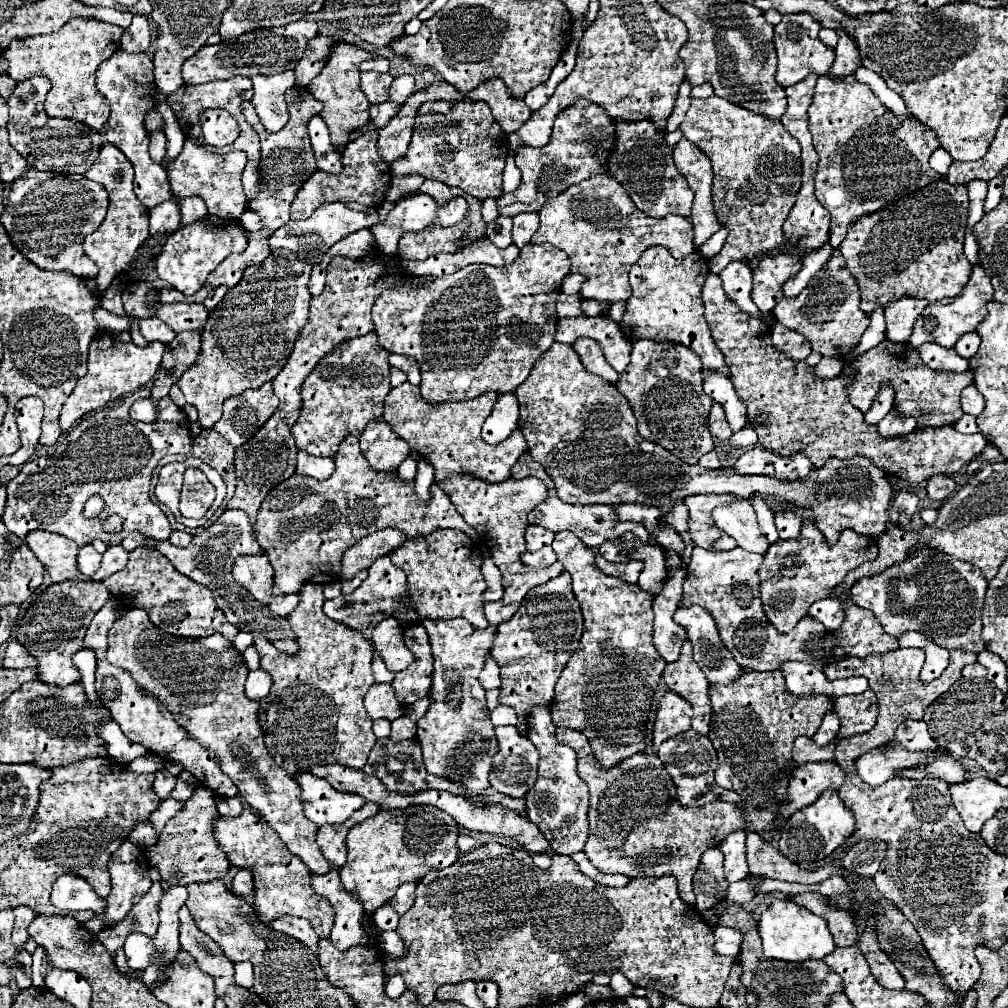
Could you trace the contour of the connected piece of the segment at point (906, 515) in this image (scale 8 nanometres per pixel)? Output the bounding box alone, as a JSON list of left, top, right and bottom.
[890,493,918,525]

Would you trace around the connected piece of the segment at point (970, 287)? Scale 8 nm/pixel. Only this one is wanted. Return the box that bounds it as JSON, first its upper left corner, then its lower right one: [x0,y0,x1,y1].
[908,265,994,347]

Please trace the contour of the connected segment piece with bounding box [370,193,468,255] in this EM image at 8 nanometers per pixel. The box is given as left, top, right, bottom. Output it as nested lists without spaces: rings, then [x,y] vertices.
[[[416,193],[416,195],[408,195],[402,197],[400,201],[396,201],[396,205],[390,209],[390,213],[386,215],[384,221],[376,223],[370,231],[376,237],[376,245],[384,255],[396,255],[398,251],[398,241],[404,233],[408,231],[422,231],[426,227],[452,227],[456,223],[460,223],[464,217],[468,215],[468,203],[464,197],[452,197],[448,203],[438,205],[434,197],[424,195],[424,193]]]

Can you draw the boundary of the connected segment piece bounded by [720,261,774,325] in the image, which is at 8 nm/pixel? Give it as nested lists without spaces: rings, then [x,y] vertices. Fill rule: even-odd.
[[[736,261],[730,263],[720,273],[722,285],[724,285],[724,293],[736,303],[740,305],[742,311],[746,311],[748,315],[760,319],[766,325],[772,325],[774,319],[766,313],[760,313],[758,307],[752,303],[750,299],[750,289],[752,289],[752,271],[746,263]]]

